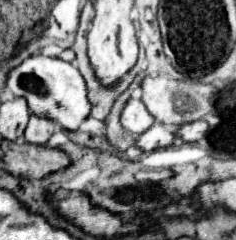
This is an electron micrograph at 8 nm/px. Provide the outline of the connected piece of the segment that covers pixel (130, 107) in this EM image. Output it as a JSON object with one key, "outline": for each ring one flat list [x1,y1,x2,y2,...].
{"outline":[[129,99,121,111,121,125,135,133,135,135,141,135,145,133,151,125,155,123,155,119,147,113,145,105,139,101,139,99]]}

